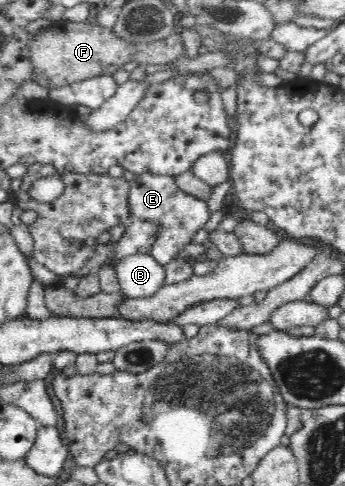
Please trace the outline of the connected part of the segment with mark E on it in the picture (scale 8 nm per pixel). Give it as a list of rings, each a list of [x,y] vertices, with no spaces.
[[[144,173],[144,175],[138,175],[129,181],[129,199],[131,219],[142,219],[143,221],[155,221],[159,223],[157,226],[158,236],[156,242],[151,247],[149,252],[154,256],[154,259],[158,260],[158,263],[165,266],[177,257],[177,253],[182,251],[187,245],[192,244],[192,238],[210,219],[210,210],[208,205],[203,200],[202,196],[190,195],[176,186],[175,178],[168,175],[151,175],[150,173]]]

